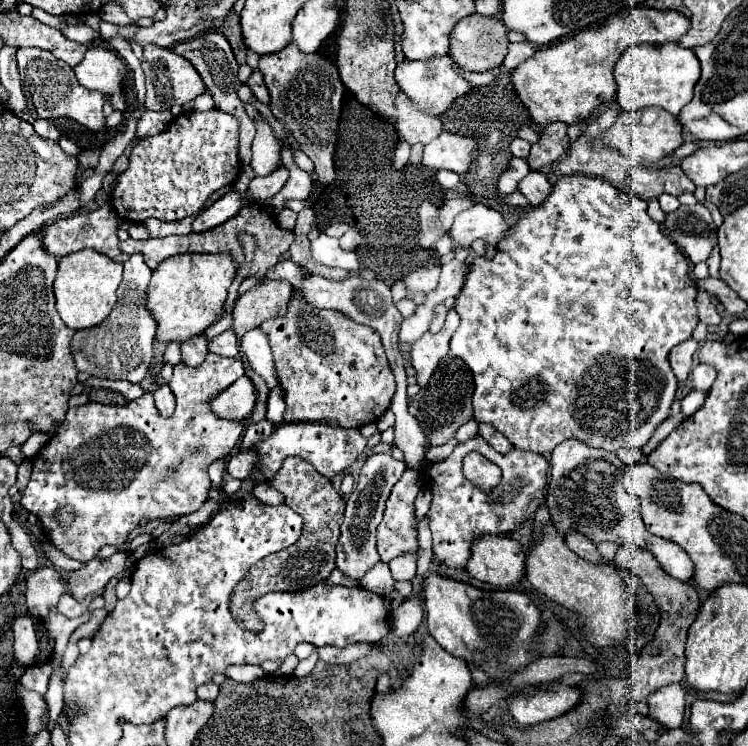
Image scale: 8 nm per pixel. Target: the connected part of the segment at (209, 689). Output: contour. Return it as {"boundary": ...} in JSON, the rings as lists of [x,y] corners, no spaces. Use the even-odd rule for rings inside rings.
{"boundary":[[[209,681],[209,683],[203,683],[201,687],[197,687],[197,699],[215,701],[217,693],[219,693],[219,687],[217,687],[213,681]]]}

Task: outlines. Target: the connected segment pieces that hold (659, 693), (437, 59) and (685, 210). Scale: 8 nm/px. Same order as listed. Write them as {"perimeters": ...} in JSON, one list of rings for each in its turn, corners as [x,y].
{"perimeters":[[[[669,683],[647,697],[649,717],[665,725],[667,729],[679,727],[685,717],[685,705],[691,691],[685,683]]],[[[449,53],[435,55],[433,59],[423,59],[423,61],[405,59],[395,69],[395,81],[399,89],[405,93],[405,97],[417,107],[417,111],[427,113],[431,117],[441,117],[457,97],[463,97],[473,89],[473,85],[453,67],[453,59]]],[[[703,203],[679,207],[667,215],[665,229],[691,263],[707,261],[717,245],[717,225]]]]}

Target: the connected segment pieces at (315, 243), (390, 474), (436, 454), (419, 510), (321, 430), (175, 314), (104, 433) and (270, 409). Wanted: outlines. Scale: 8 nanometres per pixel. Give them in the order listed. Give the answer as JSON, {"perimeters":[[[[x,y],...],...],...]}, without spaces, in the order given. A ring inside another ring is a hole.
{"perimeters":[[[[321,233],[317,239],[311,241],[311,251],[313,251],[313,259],[317,259],[323,265],[343,267],[349,273],[355,273],[359,269],[357,255],[353,251],[343,251],[339,247],[337,239],[335,237],[329,237],[325,233]]],[[[377,453],[365,461],[365,465],[359,473],[359,481],[357,481],[351,497],[347,499],[345,519],[341,523],[341,537],[339,537],[339,545],[337,545],[337,567],[347,577],[359,581],[365,575],[365,571],[369,571],[379,561],[379,555],[375,549],[375,529],[383,519],[385,501],[387,501],[393,485],[401,479],[405,469],[407,469],[405,463],[395,461],[391,453]]],[[[451,439],[451,441],[443,443],[443,445],[431,445],[429,451],[427,451],[427,461],[435,463],[435,461],[439,461],[439,459],[445,459],[445,457],[453,451],[455,445],[457,445],[457,439]]],[[[421,489],[417,499],[415,499],[415,515],[417,515],[417,523],[423,519],[423,515],[429,511],[431,505],[431,493],[427,489]]],[[[281,423],[273,429],[267,439],[253,443],[247,451],[253,451],[257,455],[255,465],[263,471],[267,481],[273,479],[275,471],[281,469],[283,459],[289,455],[305,457],[305,461],[309,461],[323,477],[333,479],[335,475],[343,473],[365,451],[365,445],[367,439],[359,433],[359,429],[345,429],[329,423]]],[[[185,253],[159,263],[147,289],[147,307],[157,319],[157,341],[171,343],[201,335],[223,313],[227,291],[237,273],[231,253]]],[[[209,353],[205,363],[201,363],[199,367],[189,367],[185,363],[175,365],[169,387],[175,395],[177,407],[169,419],[157,413],[151,393],[145,393],[143,397],[131,401],[125,407],[93,403],[93,427],[79,427],[79,431],[59,431],[43,447],[41,455],[33,459],[31,481],[23,491],[21,505],[29,513],[39,517],[43,531],[55,549],[83,563],[93,559],[103,545],[125,543],[129,533],[143,519],[155,521],[171,515],[187,515],[197,511],[207,499],[211,485],[207,467],[213,461],[227,457],[233,447],[239,445],[245,431],[245,421],[217,417],[209,407],[209,401],[211,397],[225,391],[225,387],[233,385],[235,379],[243,377],[243,373],[245,369],[239,359],[219,357],[213,353]],[[63,505],[75,507],[75,521],[71,523],[71,527],[61,527],[55,521],[55,511]]],[[[277,385],[275,389],[271,389],[269,395],[269,405],[267,405],[267,419],[271,419],[275,425],[283,421],[283,413],[285,413],[285,399],[283,399],[283,389],[281,385]]]]}

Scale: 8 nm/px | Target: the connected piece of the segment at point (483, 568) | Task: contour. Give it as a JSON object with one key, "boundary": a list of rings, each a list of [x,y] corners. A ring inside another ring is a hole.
{"boundary":[[[489,535],[473,543],[467,573],[489,585],[505,587],[517,583],[525,575],[527,553],[513,537]]]}

